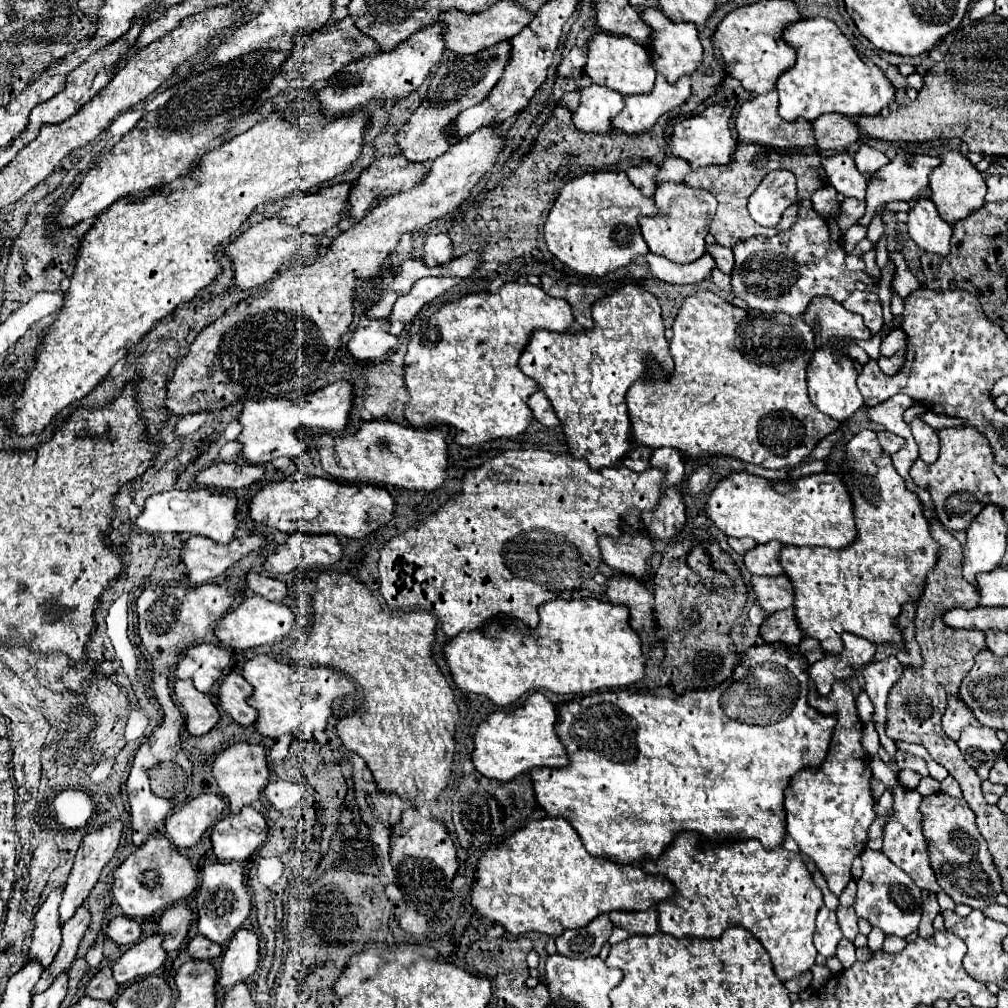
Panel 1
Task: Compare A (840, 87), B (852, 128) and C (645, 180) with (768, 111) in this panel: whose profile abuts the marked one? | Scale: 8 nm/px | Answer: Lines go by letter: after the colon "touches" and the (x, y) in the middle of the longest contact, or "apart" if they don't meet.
A: touches (786, 119)
B: touches (813, 135)
C: apart

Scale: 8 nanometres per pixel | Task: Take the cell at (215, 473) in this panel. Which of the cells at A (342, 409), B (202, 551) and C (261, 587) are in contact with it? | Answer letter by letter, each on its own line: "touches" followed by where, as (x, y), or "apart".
A: touches (253, 463)
B: apart
C: apart

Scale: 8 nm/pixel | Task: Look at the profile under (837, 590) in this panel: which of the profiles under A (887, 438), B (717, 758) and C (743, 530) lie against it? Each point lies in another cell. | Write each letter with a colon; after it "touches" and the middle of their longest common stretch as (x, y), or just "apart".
A: touches (880, 446)
B: touches (797, 622)
C: touches (854, 522)

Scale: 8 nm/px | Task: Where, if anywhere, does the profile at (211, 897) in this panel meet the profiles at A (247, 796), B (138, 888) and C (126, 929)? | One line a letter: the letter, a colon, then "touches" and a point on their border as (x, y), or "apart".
A: apart
B: touches (198, 884)
C: apart

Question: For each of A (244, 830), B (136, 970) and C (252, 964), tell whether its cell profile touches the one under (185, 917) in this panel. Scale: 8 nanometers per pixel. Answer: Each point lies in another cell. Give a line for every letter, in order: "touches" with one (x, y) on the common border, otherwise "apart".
A: apart
B: touches (162, 942)
C: apart

